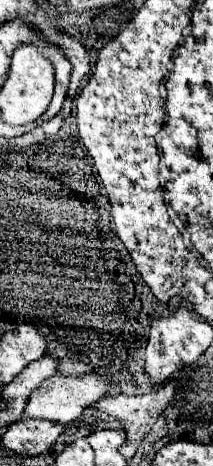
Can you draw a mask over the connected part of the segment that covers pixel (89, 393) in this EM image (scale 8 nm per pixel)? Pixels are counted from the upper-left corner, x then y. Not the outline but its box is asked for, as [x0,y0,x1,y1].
[22,374,114,424]

